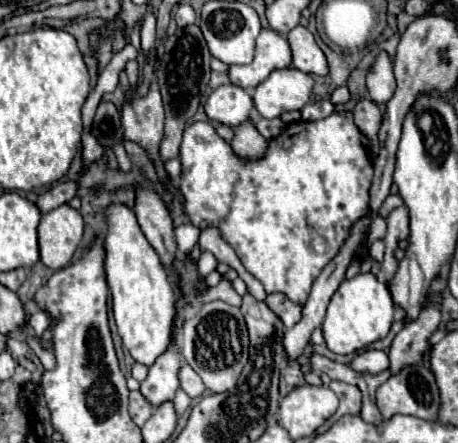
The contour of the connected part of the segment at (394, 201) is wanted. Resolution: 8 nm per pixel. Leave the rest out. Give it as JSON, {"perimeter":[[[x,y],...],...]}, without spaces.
{"perimeter":[[[390,194],[390,196],[384,200],[384,204],[380,206],[380,212],[378,212],[378,214],[380,214],[382,218],[386,218],[386,216],[388,216],[394,208],[398,208],[398,206],[402,206],[402,198],[400,198],[398,194],[396,194],[396,196]]]}

